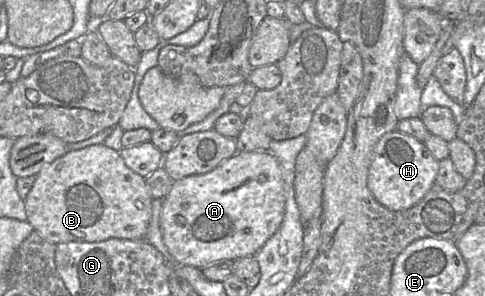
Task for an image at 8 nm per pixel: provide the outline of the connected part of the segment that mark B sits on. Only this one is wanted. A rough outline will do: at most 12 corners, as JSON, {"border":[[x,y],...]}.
{"border":[[120,151],[45,165],[24,199],[47,241],[145,239],[153,197]]}

